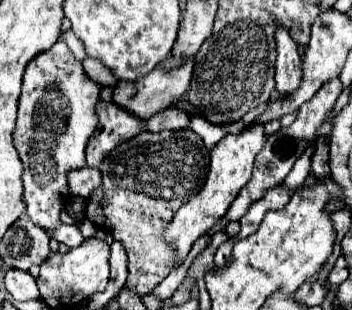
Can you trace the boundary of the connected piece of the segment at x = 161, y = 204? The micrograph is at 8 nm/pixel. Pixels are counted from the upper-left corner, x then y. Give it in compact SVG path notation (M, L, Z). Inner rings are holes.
M189 128L183 130L165 130L159 134L151 134L149 140L143 140L143 136L135 136L127 142L121 142L99 166L101 170L101 186L87 198L83 212L85 220L91 220L97 228L109 230L117 242L125 246L127 252L127 284L137 294L149 294L171 270L173 270L173 258L175 250L167 246L163 240L163 230L171 222L173 214L189 200L193 198L207 176L209 170L209 150L203 146L203 140Z

